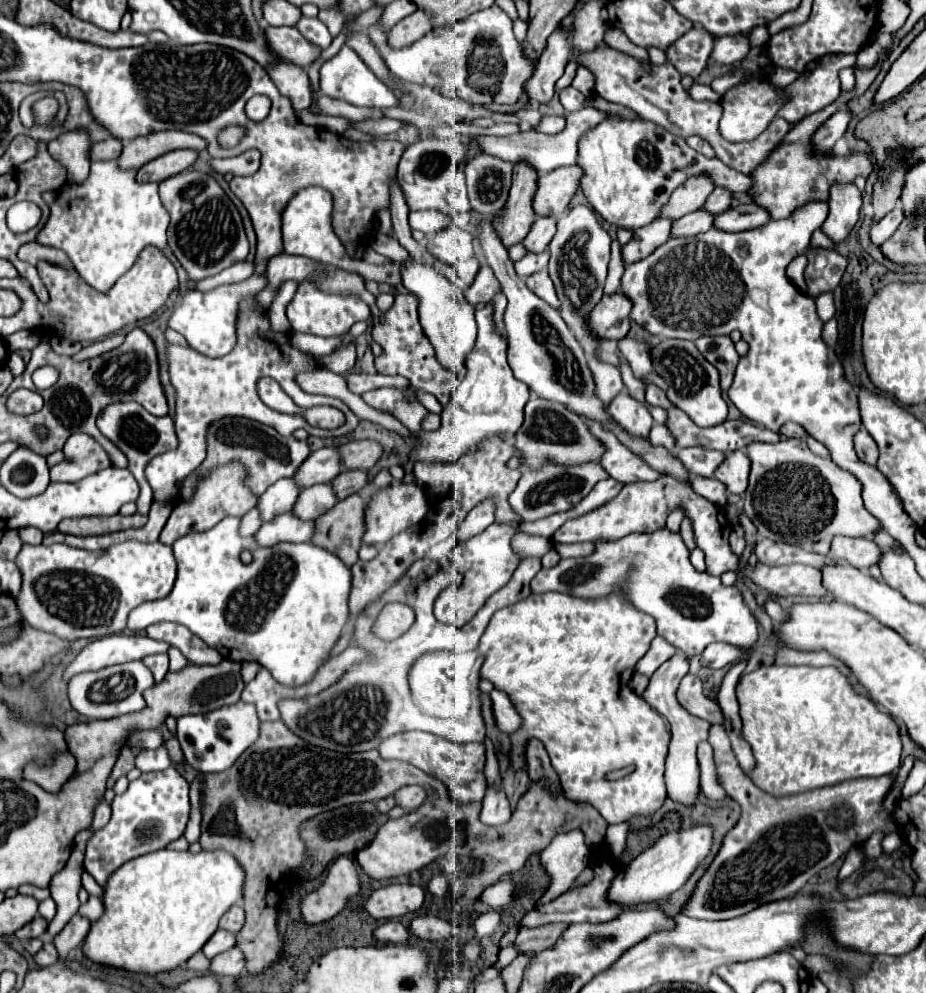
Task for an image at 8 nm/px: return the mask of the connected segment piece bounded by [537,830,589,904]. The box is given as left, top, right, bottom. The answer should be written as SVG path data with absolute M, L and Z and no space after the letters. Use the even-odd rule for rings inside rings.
M581 830L557 834L551 844L539 854L541 866L551 876L551 884L537 904L549 904L565 894L577 876L587 868L589 850Z

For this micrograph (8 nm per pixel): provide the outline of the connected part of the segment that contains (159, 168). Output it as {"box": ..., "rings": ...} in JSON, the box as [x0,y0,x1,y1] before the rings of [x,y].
{"box":[137,150,197,182],"rings":[[[173,150],[167,152],[153,162],[147,162],[137,170],[137,182],[161,182],[169,176],[175,176],[183,170],[187,170],[197,158],[195,150]]]}

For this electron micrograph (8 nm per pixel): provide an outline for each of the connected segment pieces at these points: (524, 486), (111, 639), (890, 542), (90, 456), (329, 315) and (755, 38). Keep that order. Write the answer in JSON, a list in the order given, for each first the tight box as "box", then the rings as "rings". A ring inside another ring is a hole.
[{"box":[509,464,609,522],"rings":[[[547,464],[545,468],[537,472],[523,472],[517,488],[509,494],[509,504],[513,512],[519,518],[523,518],[523,522],[539,520],[539,518],[545,518],[547,514],[569,510],[571,506],[581,502],[599,480],[605,480],[605,478],[609,478],[609,474],[605,472],[603,466],[597,466],[597,464],[569,466],[569,468]]]},{"box":[65,634,169,680],"rings":[[[123,634],[103,636],[89,642],[79,652],[79,656],[69,664],[65,672],[65,680],[69,680],[77,672],[99,670],[113,664],[141,660],[149,654],[159,654],[167,650],[169,650],[167,642],[157,642],[157,640],[151,640],[149,636],[123,636]]]},{"box":[873,530,903,552],"rings":[[[879,530],[879,532],[875,534],[875,538],[873,538],[873,540],[879,544],[879,548],[881,548],[883,552],[887,552],[889,548],[893,548],[893,550],[895,550],[895,548],[903,548],[903,546],[901,546],[895,538],[891,538],[885,530]]]},{"box":[51,434,111,482],"rings":[[[73,434],[63,446],[63,454],[63,462],[51,468],[51,482],[77,482],[111,464],[105,450],[87,434]]]},{"box":[287,282,371,338],"rings":[[[303,282],[301,288],[297,288],[297,294],[293,296],[293,300],[287,306],[287,316],[289,316],[293,332],[307,332],[307,334],[331,338],[331,336],[341,336],[341,334],[349,332],[349,328],[355,322],[367,320],[371,316],[371,312],[369,312],[369,306],[355,296],[323,294],[311,282]]]},{"box":[745,26,769,46],"rings":[[[757,26],[755,30],[745,32],[745,34],[751,34],[751,44],[753,44],[753,46],[763,46],[763,44],[767,44],[767,40],[769,40],[769,32],[767,32],[765,26]]]}]

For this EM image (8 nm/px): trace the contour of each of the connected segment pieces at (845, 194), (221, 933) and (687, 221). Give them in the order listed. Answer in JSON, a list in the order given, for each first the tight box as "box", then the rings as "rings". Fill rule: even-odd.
[{"box":[823,182,861,242],"rings":[[[853,182],[833,184],[827,204],[829,204],[829,216],[823,224],[823,230],[833,242],[841,242],[849,236],[851,228],[859,218],[861,190]]]},{"box":[201,930,235,958],"rings":[[[217,930],[217,932],[205,942],[205,946],[201,948],[201,952],[203,952],[207,958],[213,958],[215,954],[221,954],[221,952],[233,948],[233,946],[235,946],[235,936],[233,936],[231,932],[227,932],[227,930]]]},{"box":[671,210,713,238],"rings":[[[703,210],[691,212],[671,224],[671,238],[683,238],[683,236],[693,236],[707,232],[713,224],[711,214],[703,214]]]}]

